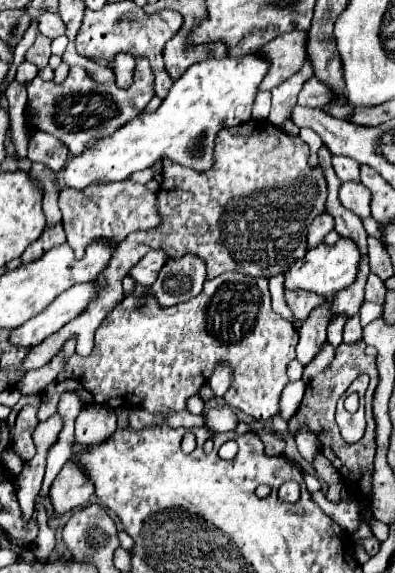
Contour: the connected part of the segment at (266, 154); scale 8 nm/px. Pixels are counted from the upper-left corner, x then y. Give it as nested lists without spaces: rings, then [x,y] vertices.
[[[248,121],[238,127],[222,129],[216,135],[216,147],[214,147],[214,165],[210,171],[194,171],[190,167],[184,167],[180,163],[174,163],[172,159],[164,161],[162,171],[162,183],[158,189],[158,215],[160,225],[148,231],[134,231],[130,233],[114,253],[114,259],[110,259],[108,267],[98,275],[100,283],[106,283],[102,287],[98,299],[90,303],[90,307],[74,321],[70,321],[62,331],[50,335],[50,339],[44,339],[40,345],[36,345],[26,363],[24,369],[38,369],[44,367],[64,345],[64,341],[72,335],[78,337],[76,353],[86,357],[92,353],[94,347],[94,331],[102,323],[102,319],[114,309],[116,303],[122,301],[122,277],[132,269],[148,251],[152,249],[164,249],[172,259],[180,259],[184,255],[196,255],[206,263],[208,279],[214,279],[226,271],[238,271],[252,277],[274,277],[274,275],[286,275],[290,271],[290,265],[300,261],[306,251],[306,233],[312,223],[312,219],[326,211],[326,179],[320,169],[320,165],[312,167],[308,163],[310,149],[308,145],[294,135],[284,133],[280,127],[268,123],[268,121]]]

